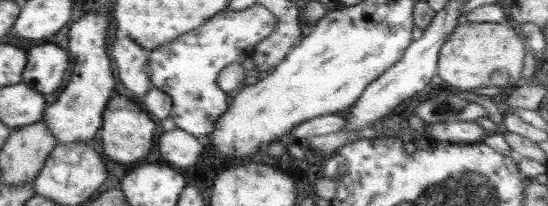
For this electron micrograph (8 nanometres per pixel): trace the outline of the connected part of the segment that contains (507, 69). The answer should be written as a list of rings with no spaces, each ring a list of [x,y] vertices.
[[[465,20],[450,34],[448,41],[444,42],[439,52],[437,75],[444,81],[444,86],[451,89],[470,90],[478,87],[504,87],[519,84],[522,77],[523,58],[526,47],[523,43],[523,33],[510,21],[501,23],[476,24]]]

